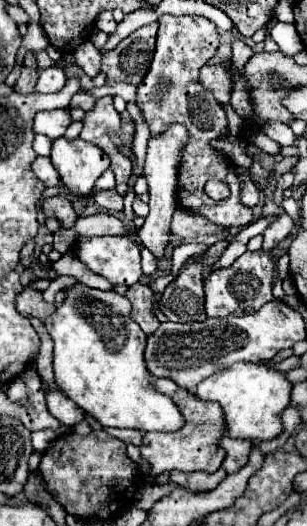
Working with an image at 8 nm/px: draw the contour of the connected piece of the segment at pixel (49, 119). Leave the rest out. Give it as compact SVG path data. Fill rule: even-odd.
M45 110L45 112L37 112L35 116L35 134L45 134L51 140L59 138L65 134L67 126L71 124L71 116L69 110Z

